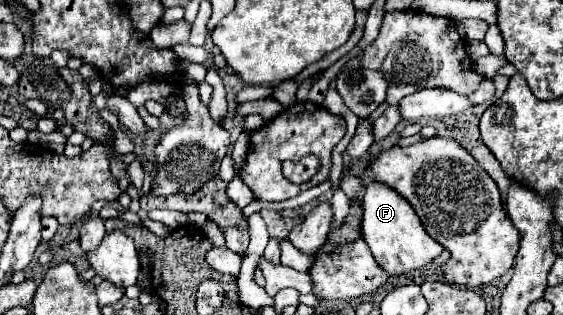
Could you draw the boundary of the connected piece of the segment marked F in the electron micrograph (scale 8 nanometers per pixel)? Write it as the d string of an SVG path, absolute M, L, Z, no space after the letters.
M370 182L366 186L362 206L364 206L362 238L370 246L380 268L384 268L389 275L400 275L410 272L410 270L416 270L416 268L424 268L444 250L438 242L434 242L426 234L414 208L406 202L406 198L402 198L398 192L394 192L394 188L386 186L386 184Z

